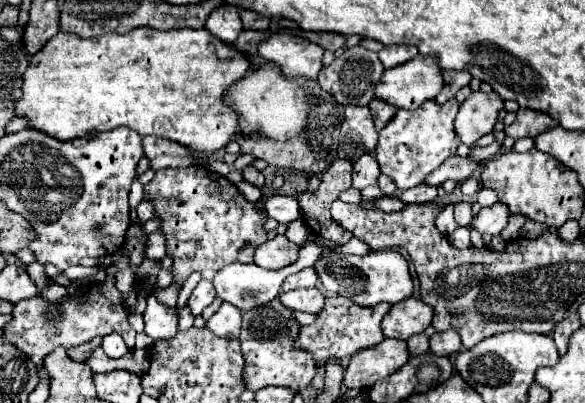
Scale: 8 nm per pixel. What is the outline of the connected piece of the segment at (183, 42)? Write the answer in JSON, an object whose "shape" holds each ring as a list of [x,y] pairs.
{"shape":[[[136,28],[122,36],[102,34],[96,40],[80,40],[68,32],[58,32],[30,58],[30,66],[22,76],[22,98],[16,102],[16,118],[28,120],[28,128],[40,130],[60,142],[126,126],[140,136],[166,138],[194,152],[216,152],[236,132],[236,114],[224,106],[222,96],[232,82],[244,76],[248,66],[250,62],[244,54],[220,44],[206,30]]]}

